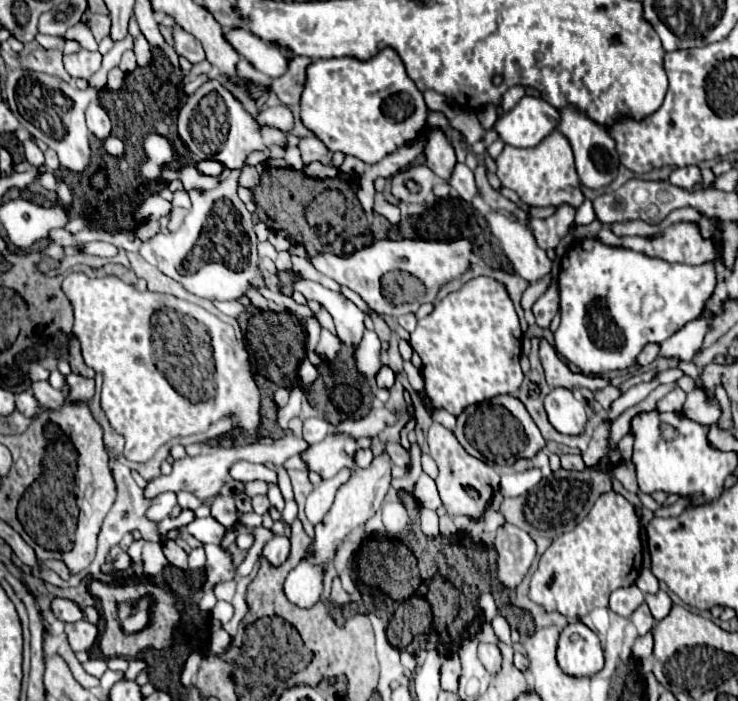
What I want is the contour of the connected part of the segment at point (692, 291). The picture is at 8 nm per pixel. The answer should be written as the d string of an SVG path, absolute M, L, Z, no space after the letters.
M575 239L561 259L559 271L559 297L561 297L561 323L555 331L555 349L569 363L583 373L607 373L615 369L629 369L635 365L639 351L653 341L671 337L677 329L697 319L711 299L717 283L715 263L683 265L667 263L631 249L609 247L599 239Z

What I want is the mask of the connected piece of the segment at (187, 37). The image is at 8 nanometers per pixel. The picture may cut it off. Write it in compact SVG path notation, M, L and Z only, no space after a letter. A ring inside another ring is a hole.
M181 27L173 29L173 47L177 51L177 55L187 57L191 63L199 63L205 59L205 51L201 47L201 43L187 31L183 31Z

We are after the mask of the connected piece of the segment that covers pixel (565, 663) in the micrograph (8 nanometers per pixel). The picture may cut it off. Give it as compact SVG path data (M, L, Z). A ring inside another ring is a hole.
M581 621L569 623L561 631L557 661L567 675L585 677L603 669L603 647L599 637ZM571 635L579 635L571 641Z

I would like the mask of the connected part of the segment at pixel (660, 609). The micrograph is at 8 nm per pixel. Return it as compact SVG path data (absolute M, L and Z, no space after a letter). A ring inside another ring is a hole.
M659 591L655 595L645 595L645 603L651 609L651 615L655 617L655 621L661 621L669 611L671 611L671 599L665 591Z

